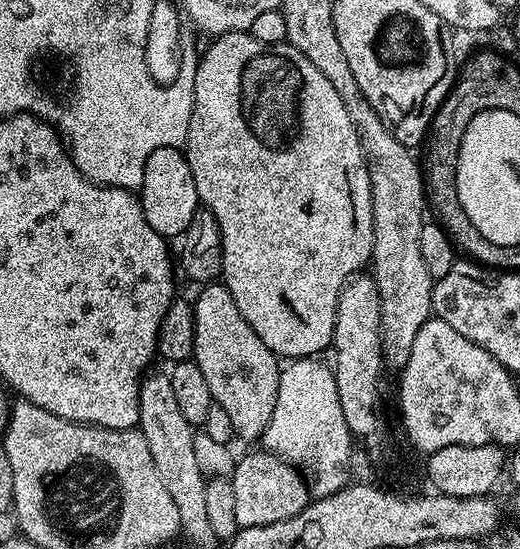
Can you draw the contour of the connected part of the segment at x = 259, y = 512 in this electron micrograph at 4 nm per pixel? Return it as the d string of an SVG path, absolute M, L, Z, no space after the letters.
M253 449L250 455L245 455L236 460L231 478L233 481L233 492L235 493L235 521L238 528L254 527L255 525L275 525L275 521L287 521L287 517L295 517L311 502L311 492L306 479L298 468L273 455L264 449Z

